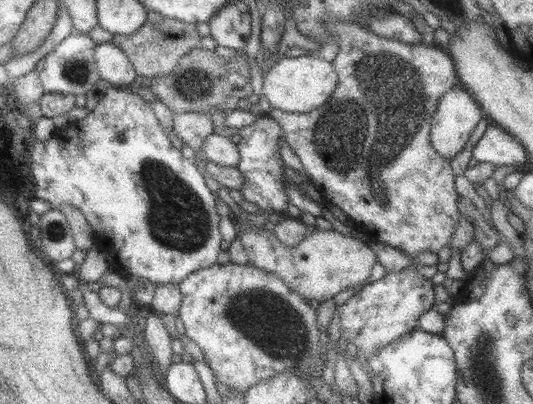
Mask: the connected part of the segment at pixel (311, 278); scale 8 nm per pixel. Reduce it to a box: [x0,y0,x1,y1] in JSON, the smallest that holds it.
[237,225,377,302]

